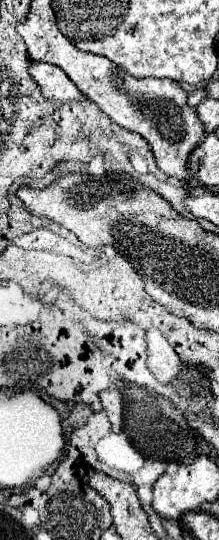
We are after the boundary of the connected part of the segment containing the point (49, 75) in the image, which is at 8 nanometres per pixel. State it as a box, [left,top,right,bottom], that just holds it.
[30,63,86,103]

